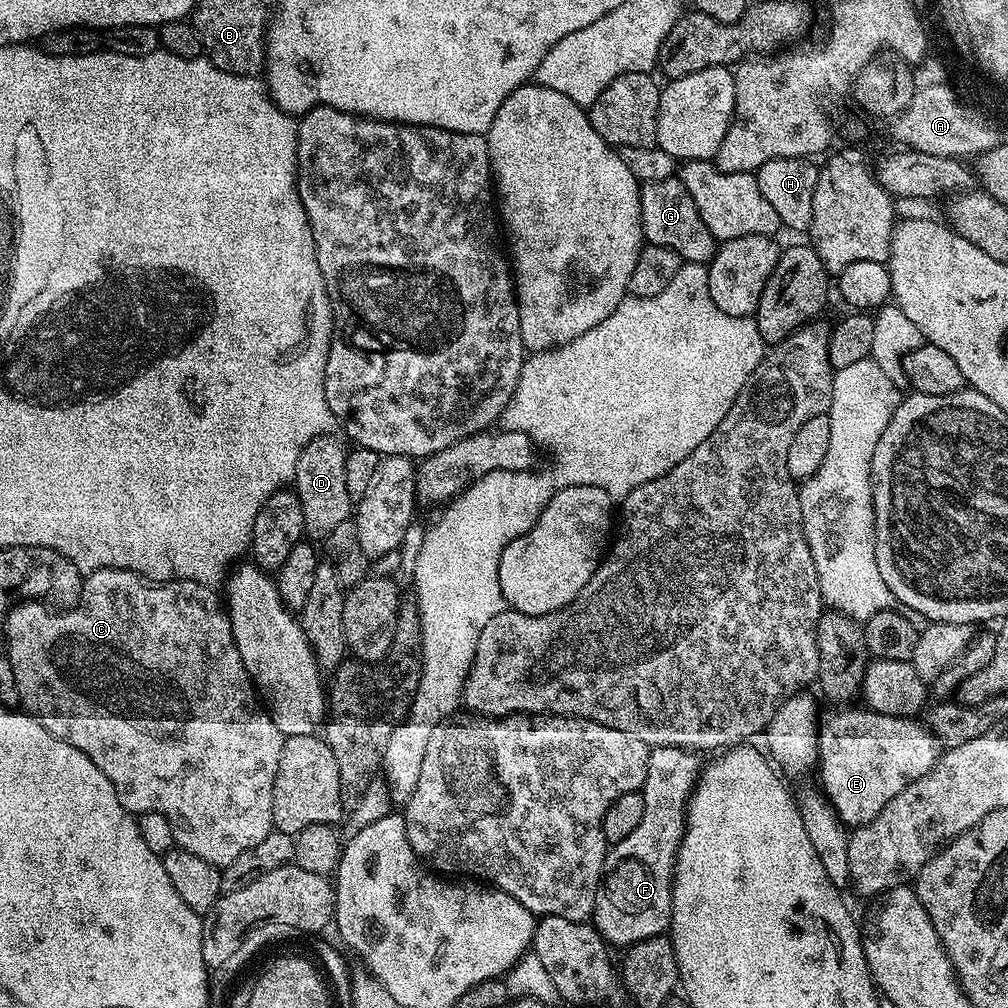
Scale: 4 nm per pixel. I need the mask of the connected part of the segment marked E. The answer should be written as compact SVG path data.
M836 706L828 712L819 717L818 720L818 768L820 766L820 784L823 795L826 797L829 804L832 805L832 811L839 817L841 825L859 826L868 824L873 818L878 815L882 809L887 806L891 800L898 795L903 788L910 786L910 782L914 782L918 778L922 778L922 774L926 774L940 759L942 755L942 745L936 739L936 735L928 731L923 723L919 724L919 719L909 718L906 716L891 716L890 714L878 714L877 712L869 710L867 707L859 706L860 708L852 708L856 706Z

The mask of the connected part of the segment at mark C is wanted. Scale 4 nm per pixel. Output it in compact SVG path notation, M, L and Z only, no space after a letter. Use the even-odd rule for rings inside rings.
M103 568L84 576L82 598L73 608L51 612L47 608L49 605L39 600L17 602L8 611L2 628L8 639L8 661L20 695L20 704L38 722L42 722L42 726L46 726L46 730L50 730L54 738L74 746L74 750L82 750L82 754L86 754L86 758L90 758L90 762L94 762L94 766L98 766L98 770L102 770L102 774L110 778L118 794L118 802L122 802L128 812L166 814L166 818L170 818L170 826L174 826L174 838L179 847L190 850L190 854L198 854L198 858L206 858L206 862L223 866L234 862L238 854L246 854L250 846L258 846L258 842L262 842L266 834L274 831L274 778L278 774L278 758L282 758L286 738L272 721L271 715L262 707L257 689L248 677L238 654L225 605L221 597L219 600L212 592L215 591L209 585L193 580L149 582L137 572L125 568Z

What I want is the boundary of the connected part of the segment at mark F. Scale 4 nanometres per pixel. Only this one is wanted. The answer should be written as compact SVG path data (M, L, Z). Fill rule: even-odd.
M653 748L649 751L642 789L642 818L628 837L609 847L590 917L600 937L609 945L637 944L669 931L672 923L672 867L676 865L676 851L684 836L688 798L700 779L701 767L701 757L687 748Z

